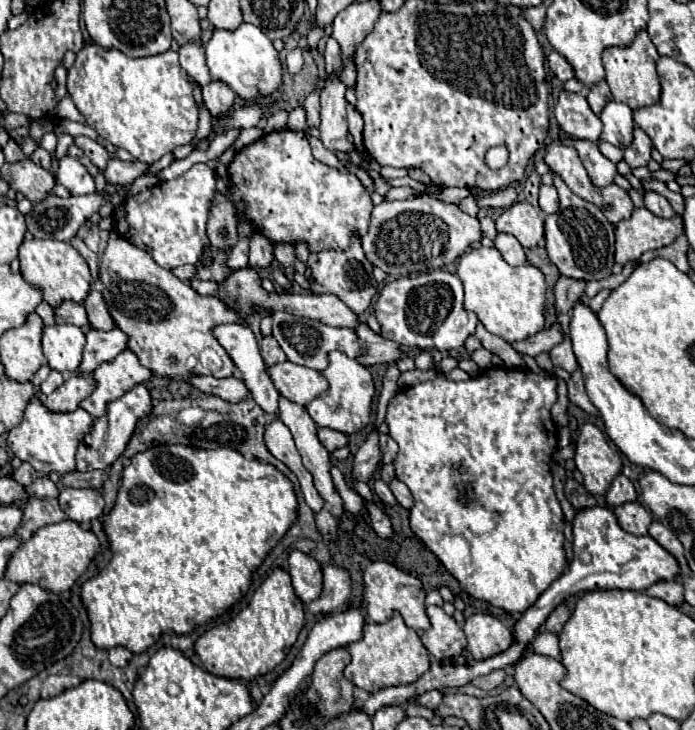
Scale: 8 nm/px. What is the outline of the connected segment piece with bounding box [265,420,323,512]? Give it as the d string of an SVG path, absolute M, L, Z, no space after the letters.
M273 420L265 428L265 446L277 460L281 460L299 478L307 506L313 512L319 512L323 500L313 486L313 478L311 478L309 470L301 464L301 456L297 452L297 446L295 446L295 440L293 440L289 428L281 420Z

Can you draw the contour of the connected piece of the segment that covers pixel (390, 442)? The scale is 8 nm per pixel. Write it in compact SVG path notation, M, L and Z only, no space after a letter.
M381 434L379 440L381 440L381 448L383 448L383 462L393 462L397 456L397 442L387 434Z

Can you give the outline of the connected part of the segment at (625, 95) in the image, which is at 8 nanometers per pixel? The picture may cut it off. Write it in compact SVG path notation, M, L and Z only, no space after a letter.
M641 30L635 36L633 44L627 48L607 48L603 52L603 66L607 72L605 80L613 92L613 100L627 104L631 110L657 104L661 98L661 84L655 70L657 60L659 60L657 48L645 30Z

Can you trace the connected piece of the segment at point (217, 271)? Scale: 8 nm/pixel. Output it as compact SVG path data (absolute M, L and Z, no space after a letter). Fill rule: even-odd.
M195 164L191 170L181 174L175 180L165 180L153 186L153 190L139 192L129 196L123 206L115 210L115 217L120 217L120 212L129 222L129 242L133 242L137 248L151 254L151 258L165 270L173 270L177 266L195 266L195 278L197 280L215 280L223 282L225 276L231 274L231 268L227 266L227 258L231 254L231 248L213 248L207 238L207 220L209 210L217 192L217 180L215 170L207 164ZM203 252L209 254L209 262L201 266Z

